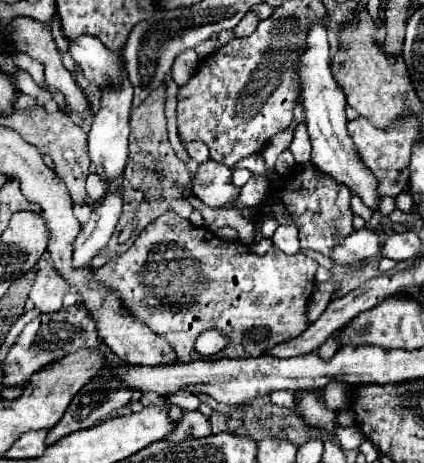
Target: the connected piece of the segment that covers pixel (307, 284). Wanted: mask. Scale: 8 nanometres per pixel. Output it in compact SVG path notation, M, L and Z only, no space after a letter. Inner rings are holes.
M166 212L136 238L132 248L98 268L96 276L104 284L110 284L110 288L114 288L114 292L130 304L130 312L134 312L138 320L142 320L152 332L166 338L166 342L174 348L178 362L192 362L200 358L198 352L194 352L194 340L208 328L226 332L232 340L228 348L218 354L218 358L260 356L266 350L266 338L286 342L300 336L310 326L306 312L310 292L314 292L316 284L316 268L316 260L300 252L288 256L278 248L260 258L254 252L246 252L240 242L218 240L210 230L196 228L174 212Z

